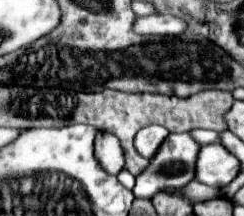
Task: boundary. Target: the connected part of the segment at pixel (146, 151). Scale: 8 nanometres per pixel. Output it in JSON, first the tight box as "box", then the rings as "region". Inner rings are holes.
{"box":[133,125,169,159],"region":[[[147,125],[147,127],[143,127],[143,129],[135,135],[135,141],[133,141],[135,151],[137,151],[141,157],[149,159],[151,153],[157,151],[157,147],[163,143],[163,139],[165,139],[167,135],[169,135],[169,131],[167,131],[165,127],[161,127],[161,125]]]}

